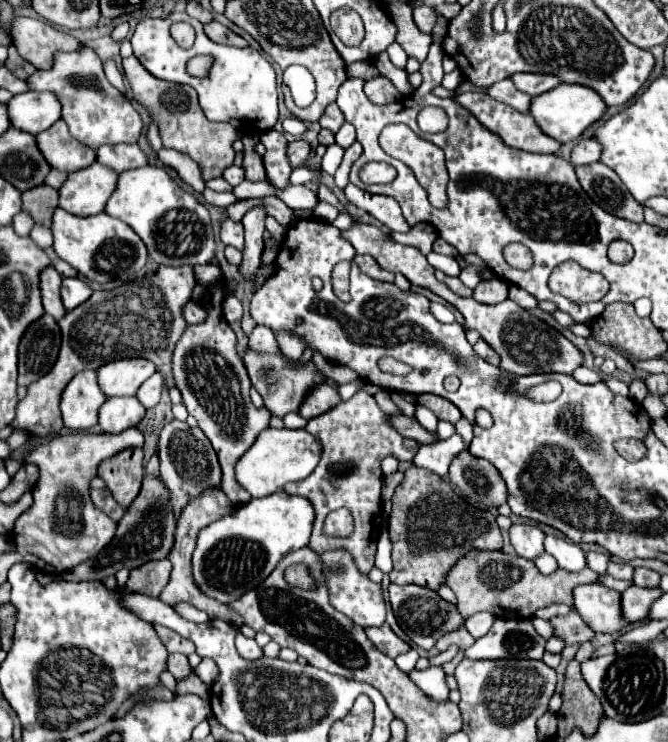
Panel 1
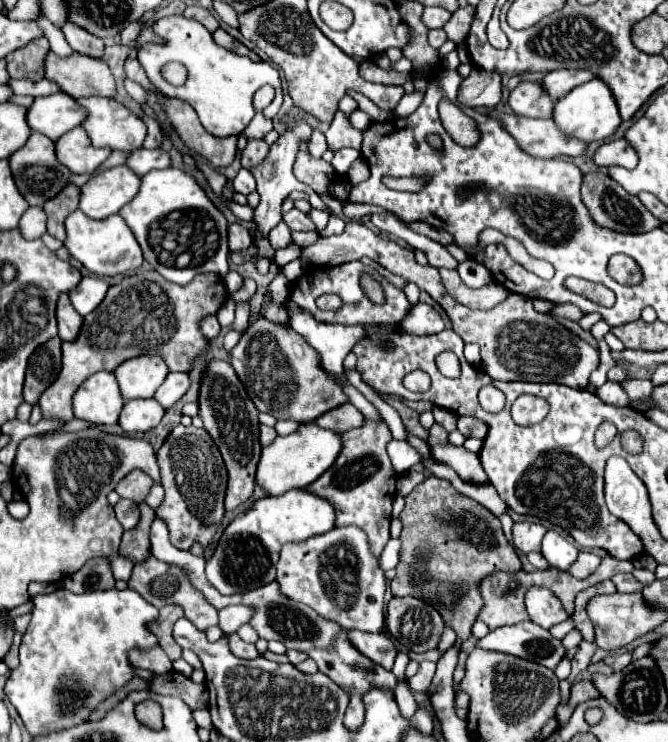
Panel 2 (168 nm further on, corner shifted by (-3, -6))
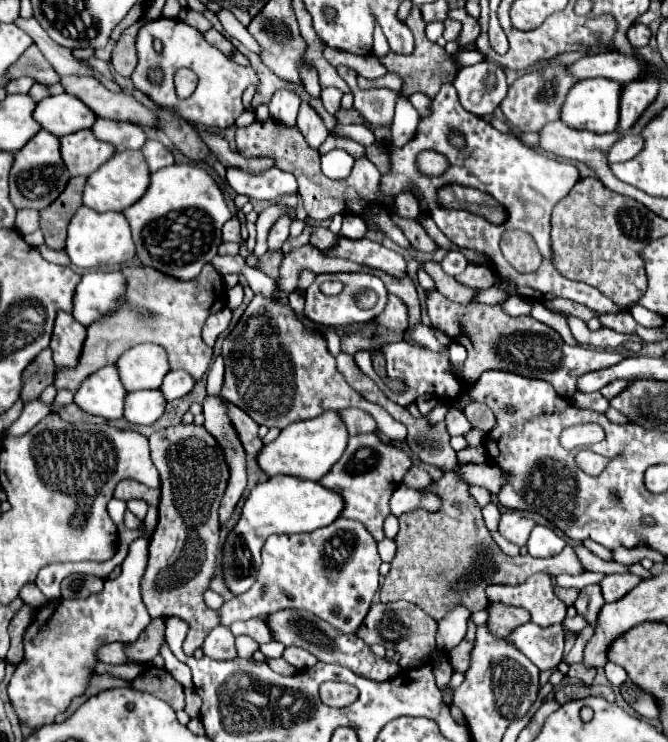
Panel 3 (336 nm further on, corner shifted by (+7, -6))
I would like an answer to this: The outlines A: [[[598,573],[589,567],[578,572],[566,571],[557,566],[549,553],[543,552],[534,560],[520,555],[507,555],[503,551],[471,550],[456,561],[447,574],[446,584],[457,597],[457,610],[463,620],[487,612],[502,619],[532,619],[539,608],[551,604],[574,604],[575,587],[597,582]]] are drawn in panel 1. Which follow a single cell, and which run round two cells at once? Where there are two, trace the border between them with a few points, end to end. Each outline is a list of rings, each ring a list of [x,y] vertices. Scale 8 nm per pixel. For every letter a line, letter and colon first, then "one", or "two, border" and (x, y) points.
A: two, border (533, 560), (534, 565), (543, 573), (552, 572), (557, 567)

